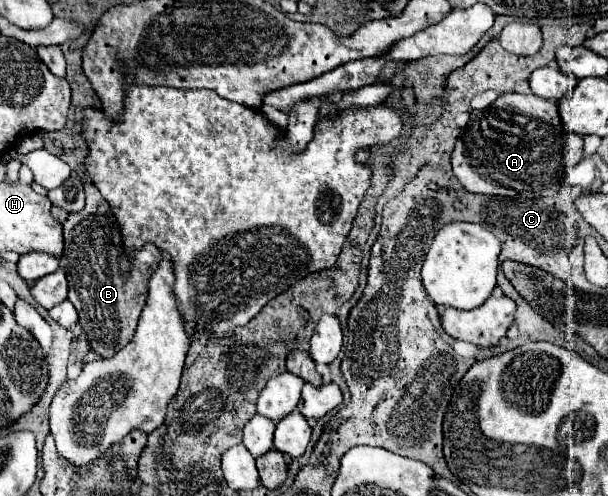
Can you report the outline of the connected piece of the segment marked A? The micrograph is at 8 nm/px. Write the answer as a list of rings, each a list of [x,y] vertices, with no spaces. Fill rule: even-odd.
[[[503,93],[497,101],[481,111],[471,111],[469,123],[461,129],[457,145],[453,149],[451,165],[453,175],[469,193],[503,195],[503,197],[549,197],[555,195],[563,179],[583,157],[583,137],[571,133],[557,111],[557,103],[541,99],[537,95]]]

